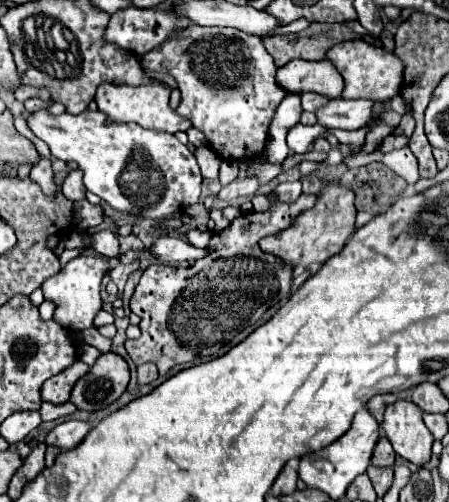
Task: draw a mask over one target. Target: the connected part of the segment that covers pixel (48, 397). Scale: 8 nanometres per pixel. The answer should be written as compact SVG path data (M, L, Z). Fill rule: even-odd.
M76 361L74 365L70 365L68 369L64 369L62 373L58 373L56 377L50 377L40 391L42 401L52 403L52 405L62 405L70 399L70 391L74 387L74 383L88 371L90 367L82 361Z

